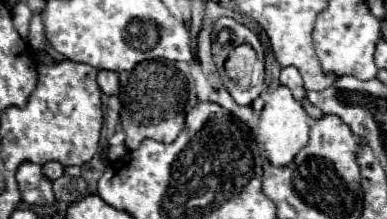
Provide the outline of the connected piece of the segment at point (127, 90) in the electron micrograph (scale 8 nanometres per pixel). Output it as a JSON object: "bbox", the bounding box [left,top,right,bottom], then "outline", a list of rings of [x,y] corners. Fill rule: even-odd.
{"bbox":[119,60,197,150],"outline":[[[145,60],[129,72],[119,72],[121,126],[125,132],[125,148],[135,150],[145,138],[169,144],[185,126],[185,114],[197,106],[195,82],[187,62]]]}

